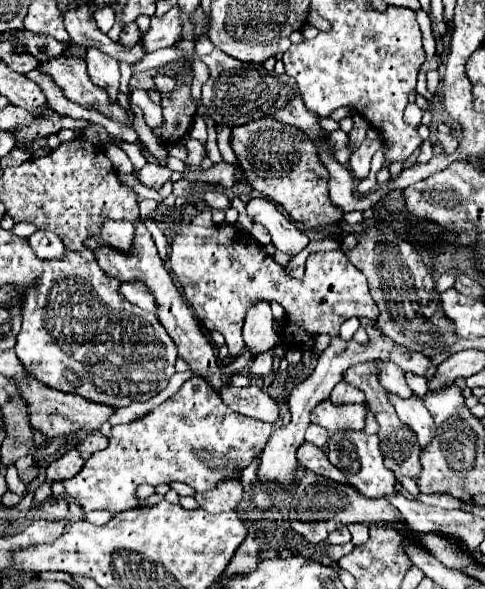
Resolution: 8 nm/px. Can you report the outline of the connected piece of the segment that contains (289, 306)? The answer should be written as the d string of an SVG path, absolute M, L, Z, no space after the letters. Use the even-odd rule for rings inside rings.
M188 225L178 233L170 245L170 267L182 285L184 299L194 309L196 317L208 331L220 331L226 339L230 355L240 355L246 344L242 328L246 311L256 301L280 303L286 311L282 319L282 345L286 349L302 349L306 341L316 339L322 333L330 337L338 335L340 325L350 317L366 317L370 321L378 319L378 307L370 297L366 277L342 251L316 251L306 259L304 279L298 281L286 273L286 267L274 261L260 243L250 239L248 233L236 231L234 239L226 239L230 225L194 227ZM246 241L246 243L242 243ZM184 257L188 265L182 265Z

